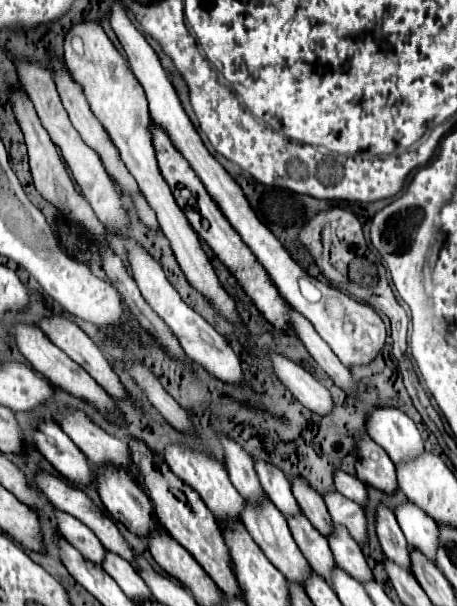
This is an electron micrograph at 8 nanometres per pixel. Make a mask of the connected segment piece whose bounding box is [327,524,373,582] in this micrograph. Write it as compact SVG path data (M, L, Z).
M333 524L333 534L329 534L327 538L329 542L329 548L335 556L335 562L345 570L349 572L355 580L363 582L363 580L373 580L373 574L365 562L365 556L359 548L357 542L353 542L351 534L339 526L339 524Z

